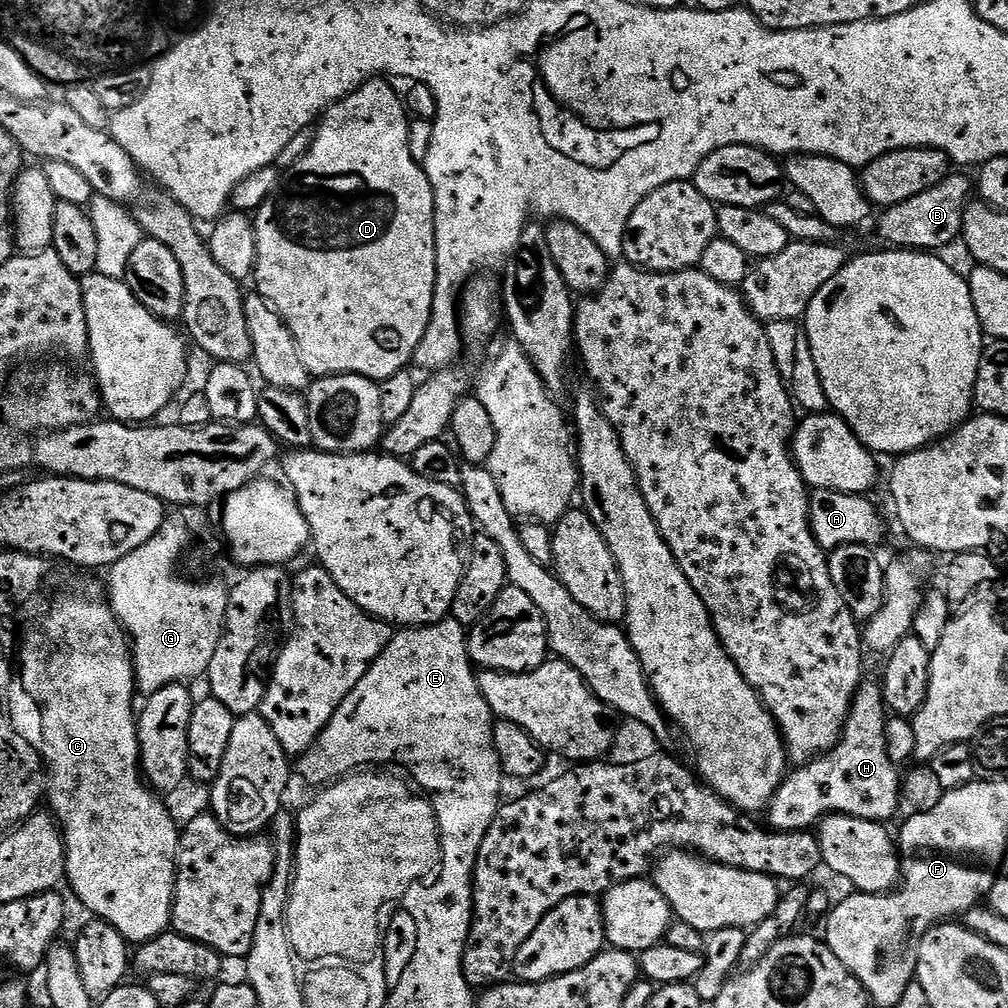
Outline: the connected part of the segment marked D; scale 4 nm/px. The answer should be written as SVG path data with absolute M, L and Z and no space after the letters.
M384 78L367 80L346 98L332 104L315 125L313 144L304 157L280 177L280 184L262 202L254 214L256 225L256 280L255 291L266 297L272 309L282 318L298 346L298 358L306 366L309 377L365 376L368 380L381 381L390 374L405 371L413 363L418 346L426 334L426 326L432 317L434 286L436 285L436 243L434 242L434 190L430 178L424 172L421 161L410 154L410 117L404 107L401 93L395 92Z

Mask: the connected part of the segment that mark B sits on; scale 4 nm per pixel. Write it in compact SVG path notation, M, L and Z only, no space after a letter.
M953 174L946 177L931 190L922 190L922 194L914 194L914 198L906 198L906 202L898 202L898 206L890 206L879 213L880 221L876 228L885 240L885 245L896 250L935 253L936 248L944 248L961 239L962 218L974 196L974 184L971 179Z

